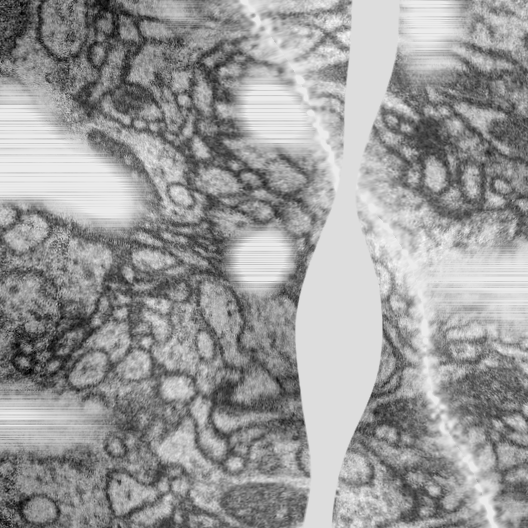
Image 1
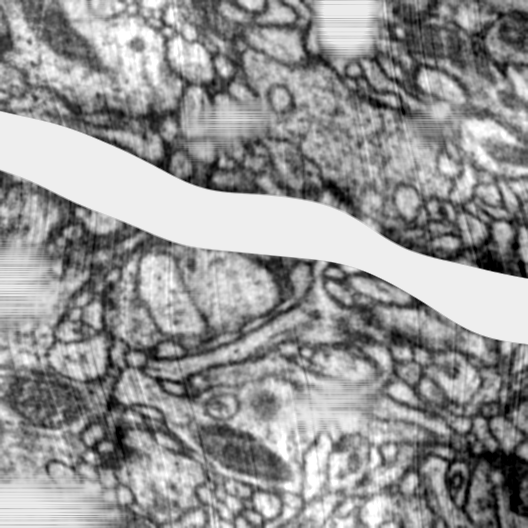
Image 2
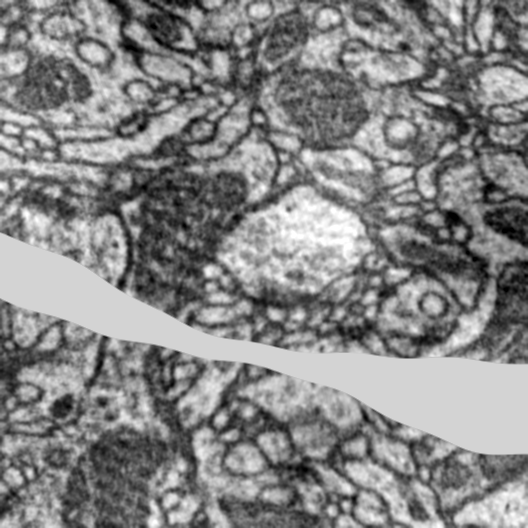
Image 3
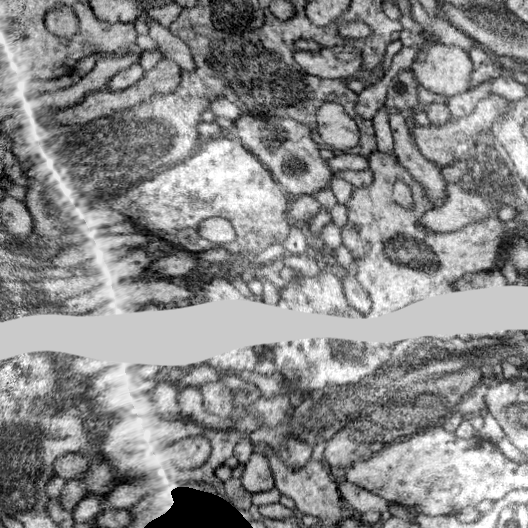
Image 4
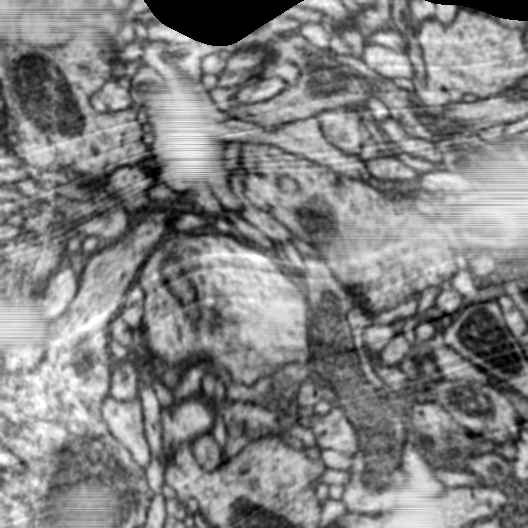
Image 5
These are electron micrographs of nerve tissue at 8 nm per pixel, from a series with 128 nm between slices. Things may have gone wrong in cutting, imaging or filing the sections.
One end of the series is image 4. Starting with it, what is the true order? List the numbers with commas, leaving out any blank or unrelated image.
4, 3, 5, 2, 1

